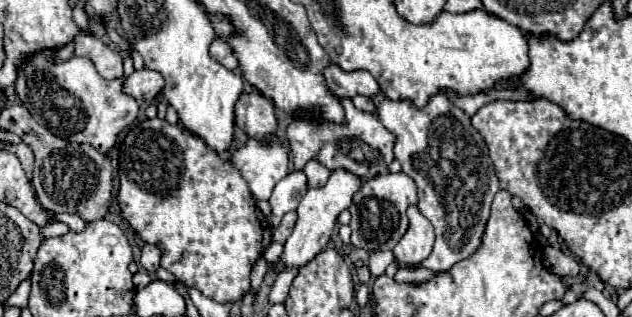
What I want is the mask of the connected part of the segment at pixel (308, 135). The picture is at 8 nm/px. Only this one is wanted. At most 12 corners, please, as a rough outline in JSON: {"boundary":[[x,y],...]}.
{"boundary":[[341,98],[345,122],[295,116],[291,160],[363,180],[393,160],[393,134]]}

